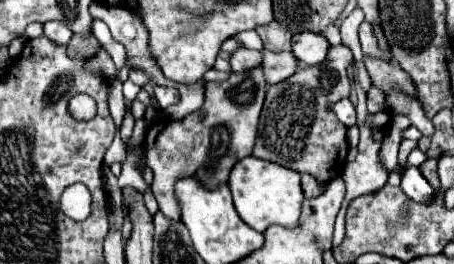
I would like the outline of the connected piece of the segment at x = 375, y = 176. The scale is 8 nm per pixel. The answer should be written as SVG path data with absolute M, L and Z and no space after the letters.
M382 112L382 114L368 114L364 124L360 124L360 142L358 142L358 156L354 162L346 164L346 170L342 174L344 182L346 182L346 198L344 198L344 204L338 212L338 218L336 218L336 228L334 228L334 246L340 246L342 240L344 240L344 216L346 216L346 208L348 204L358 198L358 196L364 196L364 194L372 194L376 192L380 186L386 184L388 180L388 170L382 166L378 154L380 154L380 148L382 148L382 140L386 136L386 128L388 128L388 122L390 122L390 114Z

